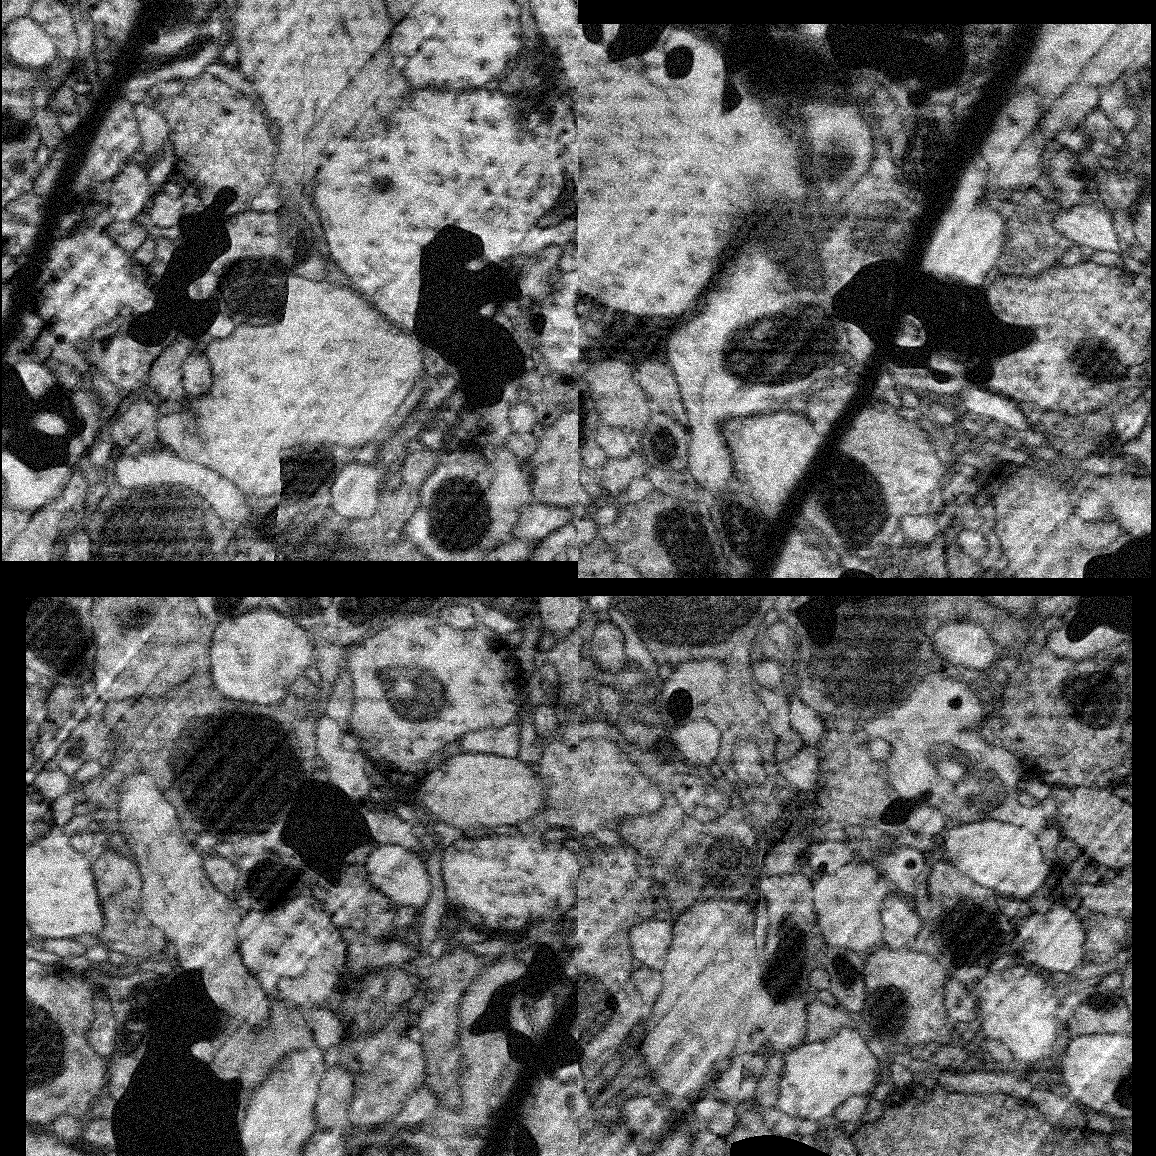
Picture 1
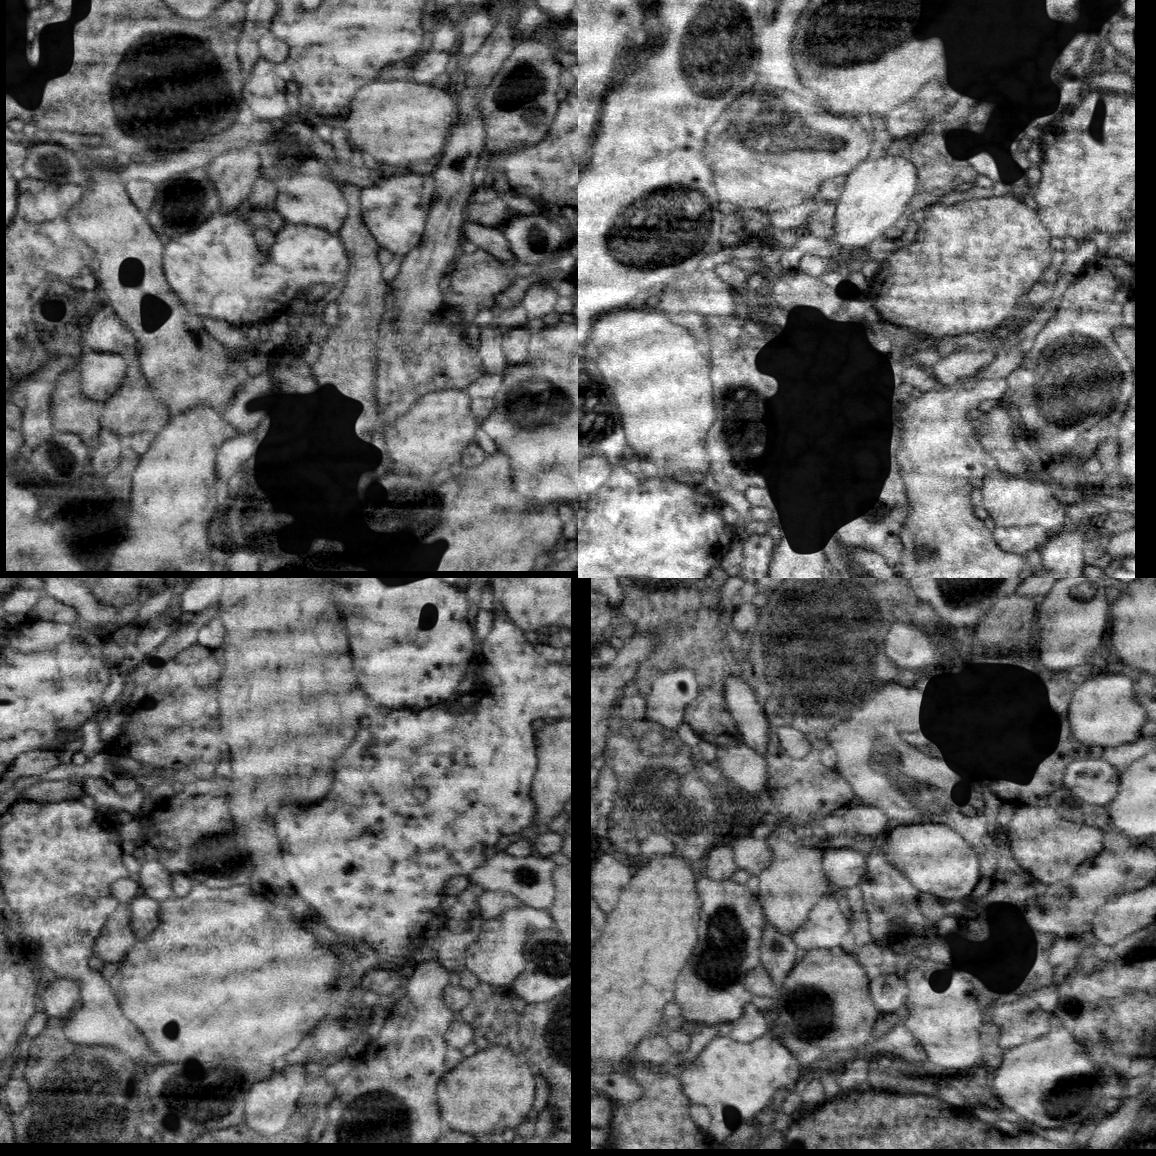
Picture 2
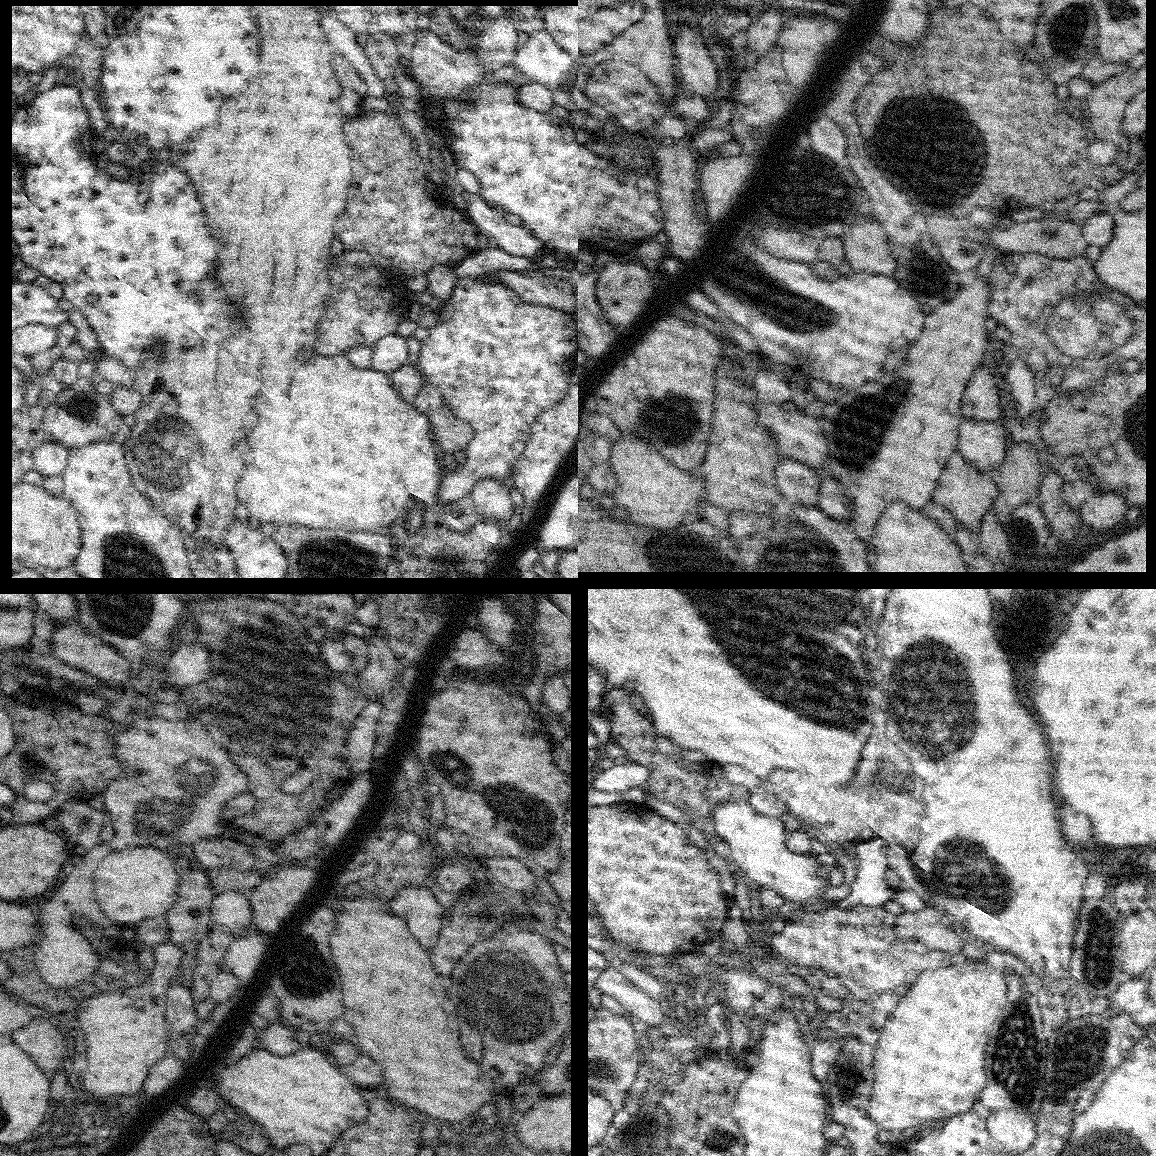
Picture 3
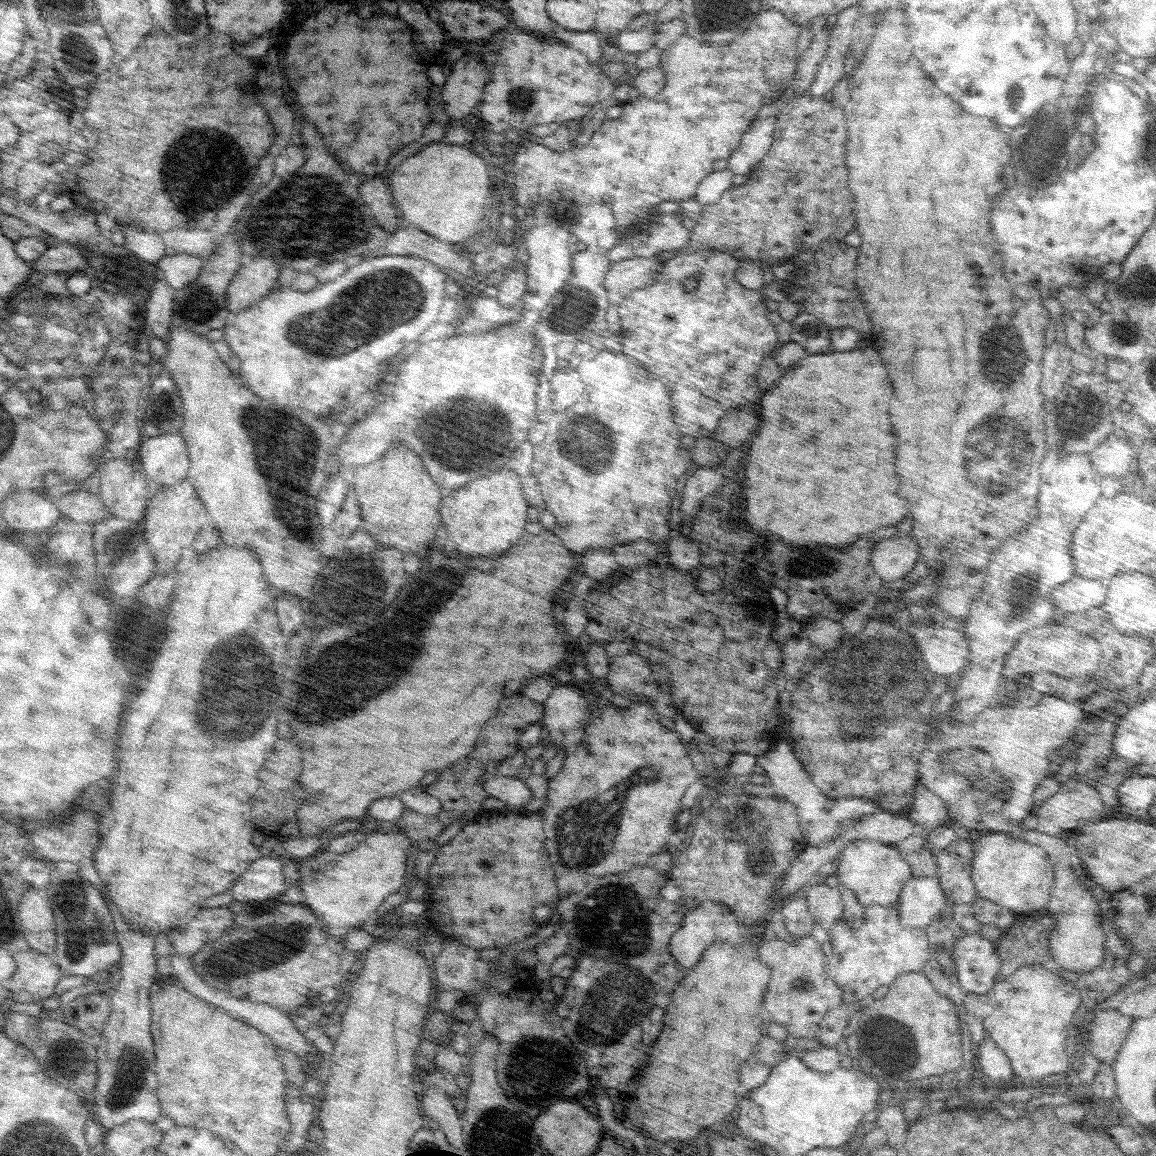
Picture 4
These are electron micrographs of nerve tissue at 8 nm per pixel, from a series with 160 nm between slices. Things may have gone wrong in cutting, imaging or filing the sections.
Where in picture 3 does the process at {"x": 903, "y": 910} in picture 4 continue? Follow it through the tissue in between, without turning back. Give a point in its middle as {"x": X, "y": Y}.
{"x": 228, "y": 909}

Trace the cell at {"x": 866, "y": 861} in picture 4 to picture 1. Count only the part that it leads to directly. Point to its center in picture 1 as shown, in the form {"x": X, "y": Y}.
{"x": 849, "y": 903}

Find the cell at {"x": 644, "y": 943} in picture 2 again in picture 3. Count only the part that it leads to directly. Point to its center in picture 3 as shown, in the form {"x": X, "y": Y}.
{"x": 404, "y": 1022}

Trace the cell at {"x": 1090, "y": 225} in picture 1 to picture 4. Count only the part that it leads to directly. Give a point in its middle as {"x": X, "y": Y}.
{"x": 509, "y": 790}

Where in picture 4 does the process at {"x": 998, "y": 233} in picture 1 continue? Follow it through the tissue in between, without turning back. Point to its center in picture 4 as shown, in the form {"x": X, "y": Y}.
{"x": 344, "y": 890}

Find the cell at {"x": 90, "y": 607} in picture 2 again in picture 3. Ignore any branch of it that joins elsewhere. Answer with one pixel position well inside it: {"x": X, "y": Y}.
{"x": 541, "y": 61}

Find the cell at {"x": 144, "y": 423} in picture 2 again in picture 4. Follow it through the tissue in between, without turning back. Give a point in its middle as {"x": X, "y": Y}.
{"x": 173, "y": 520}

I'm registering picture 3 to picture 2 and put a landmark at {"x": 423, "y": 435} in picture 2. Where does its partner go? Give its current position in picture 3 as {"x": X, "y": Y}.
{"x": 656, "y": 469}

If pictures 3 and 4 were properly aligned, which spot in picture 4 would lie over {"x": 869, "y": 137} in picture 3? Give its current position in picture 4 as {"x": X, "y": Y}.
{"x": 258, "y": 154}

